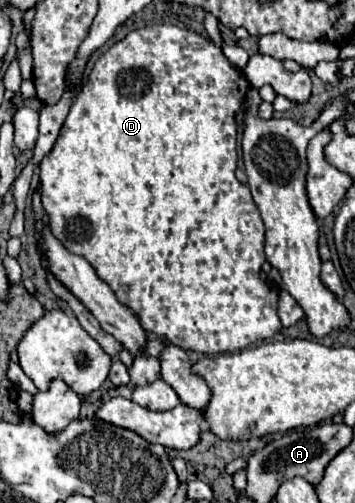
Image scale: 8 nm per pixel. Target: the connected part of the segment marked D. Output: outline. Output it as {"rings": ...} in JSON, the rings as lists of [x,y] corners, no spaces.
{"rings":[[[153,24],[129,32],[123,40],[115,42],[91,68],[81,92],[71,104],[71,110],[63,122],[57,142],[51,152],[41,160],[41,196],[43,208],[49,216],[51,234],[73,254],[83,256],[97,272],[97,276],[111,286],[117,300],[137,312],[147,332],[167,338],[171,344],[183,350],[197,350],[201,354],[237,352],[251,344],[273,338],[281,330],[277,318],[279,292],[273,290],[265,280],[259,278],[261,264],[265,262],[263,240],[265,226],[259,210],[245,184],[235,178],[237,168],[237,124],[235,114],[243,112],[245,94],[249,82],[243,74],[229,64],[223,52],[193,30],[179,26]]]}

